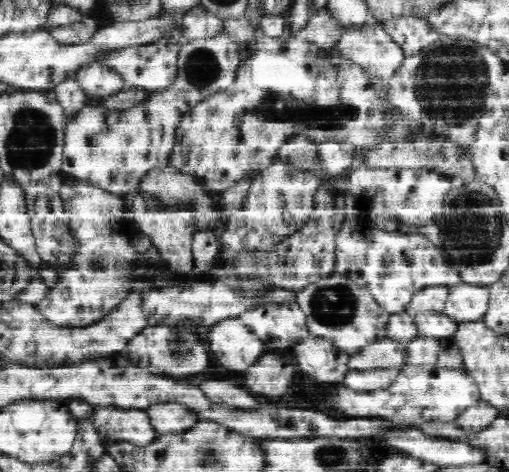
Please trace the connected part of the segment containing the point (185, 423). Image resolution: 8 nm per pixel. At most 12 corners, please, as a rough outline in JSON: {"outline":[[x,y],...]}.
{"outline":[[182,403],[147,409],[157,433],[178,433],[200,421]]}

